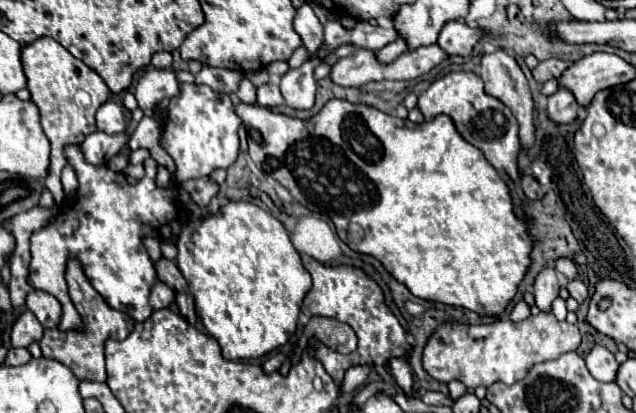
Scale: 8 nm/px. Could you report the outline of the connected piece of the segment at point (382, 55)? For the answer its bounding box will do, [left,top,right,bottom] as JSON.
[376,39,408,61]

